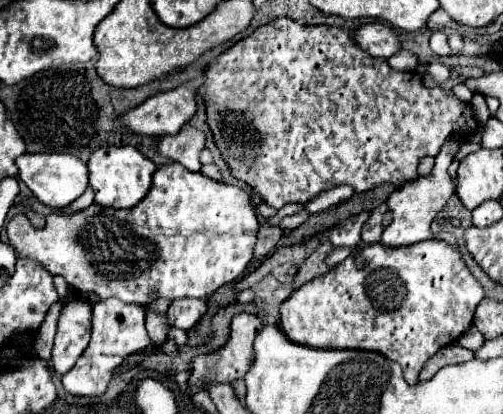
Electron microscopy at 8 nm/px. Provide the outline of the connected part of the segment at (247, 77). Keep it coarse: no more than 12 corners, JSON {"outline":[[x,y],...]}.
{"outline":[[329,25],[205,71],[231,167],[281,209],[415,181],[481,127]]}

